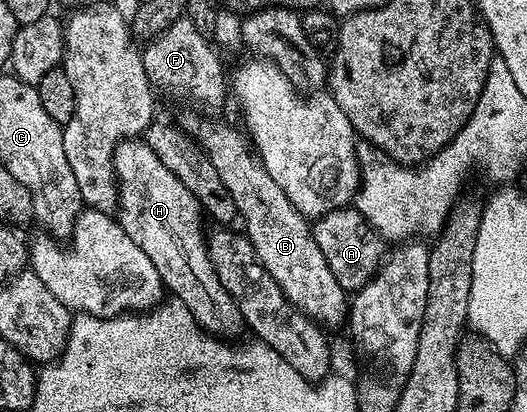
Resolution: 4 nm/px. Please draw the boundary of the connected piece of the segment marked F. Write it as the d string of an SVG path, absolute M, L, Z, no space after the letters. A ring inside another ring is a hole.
M186 16L169 24L169 28L150 39L149 44L142 47L141 53L147 78L152 87L160 91L168 90L171 94L180 94L183 98L215 106L222 100L223 93L229 90L228 81L226 84L223 80L223 66L219 63L220 51L193 28Z

